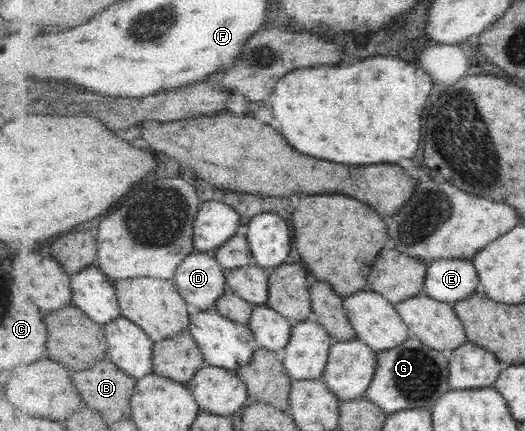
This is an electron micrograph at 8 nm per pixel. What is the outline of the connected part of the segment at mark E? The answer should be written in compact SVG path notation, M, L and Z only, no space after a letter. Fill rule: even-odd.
M441 259L428 263L426 294L452 304L472 296L480 274L471 259Z

